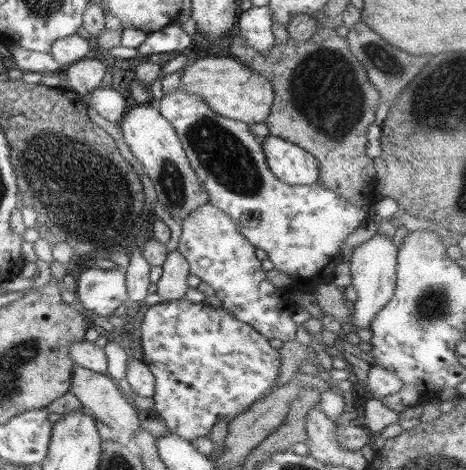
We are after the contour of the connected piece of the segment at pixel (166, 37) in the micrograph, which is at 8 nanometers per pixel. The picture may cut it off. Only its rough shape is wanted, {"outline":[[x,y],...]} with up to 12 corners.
{"outline":[[176,22],[146,34],[137,57],[180,52],[190,45]]}

